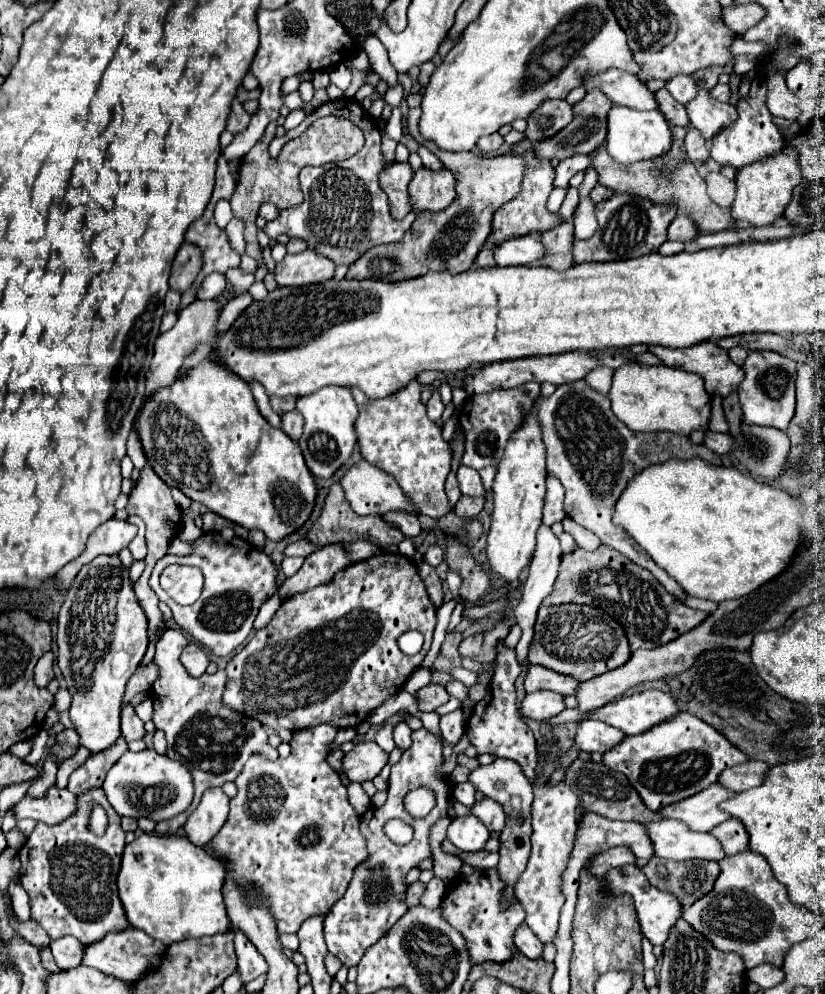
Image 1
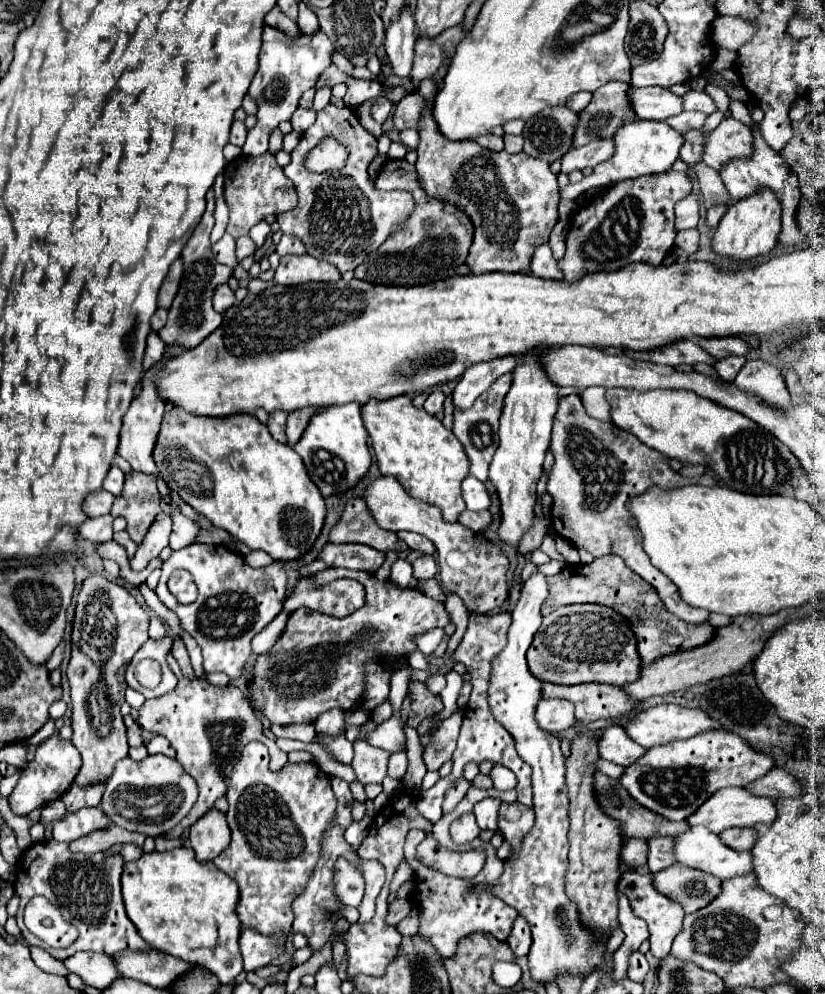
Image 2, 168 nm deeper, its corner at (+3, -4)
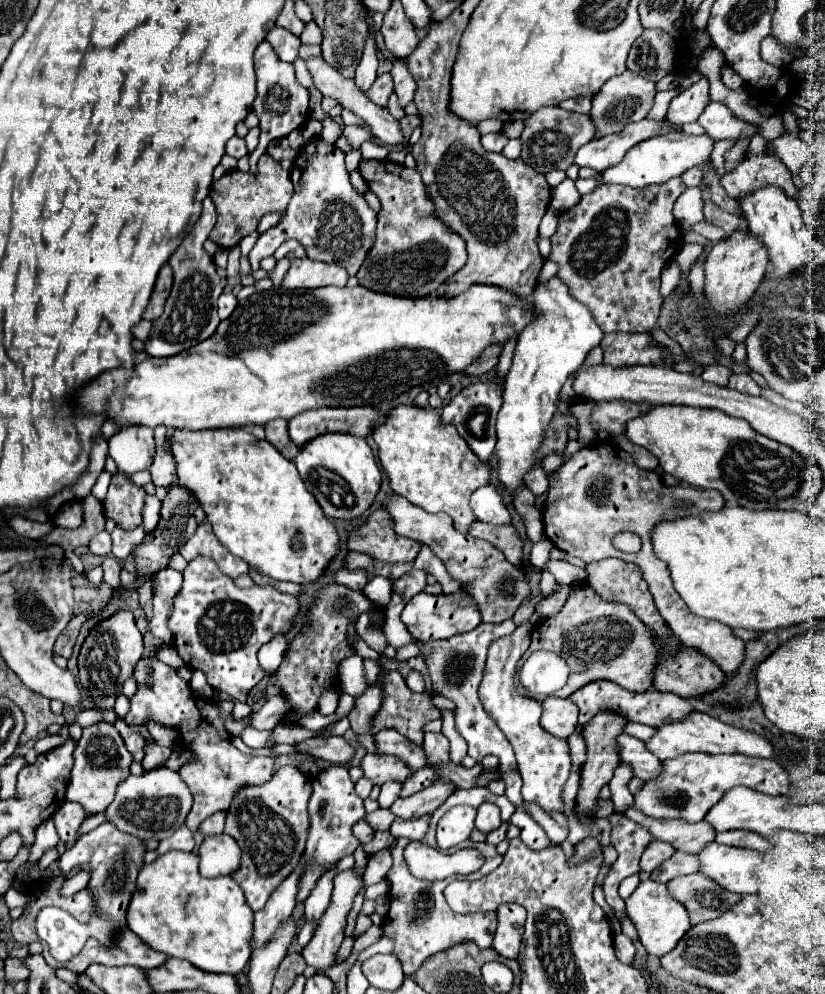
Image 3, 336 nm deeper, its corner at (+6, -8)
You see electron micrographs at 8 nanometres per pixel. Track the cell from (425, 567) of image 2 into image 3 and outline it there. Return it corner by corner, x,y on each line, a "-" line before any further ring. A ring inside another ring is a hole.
411,570
409,574
405,574
405,576
401,576
395,584
393,584
393,592
397,592
401,598
403,598
403,602
409,602
415,594
419,594
419,592
423,592
423,588
425,588
425,572
421,572
421,570

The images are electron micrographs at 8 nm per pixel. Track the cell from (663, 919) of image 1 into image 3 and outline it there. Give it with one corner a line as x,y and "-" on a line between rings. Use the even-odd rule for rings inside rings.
653,880
641,882
637,886
637,890
625,900
625,904
627,904
627,916
633,920
641,944
645,946
647,954
653,954
657,958
671,952
677,946
677,942
685,936
685,932
691,928
689,914
687,914
685,906
679,904
669,894
665,884
659,884
659,882
653,882

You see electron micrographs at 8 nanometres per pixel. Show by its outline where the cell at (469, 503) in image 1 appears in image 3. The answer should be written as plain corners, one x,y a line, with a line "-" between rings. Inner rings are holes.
475,522
469,530
471,536
491,542
499,548
515,566
523,564
523,542
513,526
491,526
485,522

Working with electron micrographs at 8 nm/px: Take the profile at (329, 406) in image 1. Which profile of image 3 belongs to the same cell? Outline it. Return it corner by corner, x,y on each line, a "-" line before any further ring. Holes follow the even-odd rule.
325,434
299,450
293,460
307,490
315,496
325,516
335,520
355,520
361,518
371,504
375,502
377,492
381,490
381,468
373,456
371,446
349,434

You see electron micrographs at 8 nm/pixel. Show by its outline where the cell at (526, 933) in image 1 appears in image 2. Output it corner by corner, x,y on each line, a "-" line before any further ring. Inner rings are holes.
522,916
516,918
516,924
512,926
512,932
510,932
506,942
516,956
528,956
528,952
530,952
530,928

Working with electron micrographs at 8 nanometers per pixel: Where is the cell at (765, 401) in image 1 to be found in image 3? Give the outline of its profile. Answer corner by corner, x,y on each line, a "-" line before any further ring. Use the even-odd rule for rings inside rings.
733,374
729,378
727,386
737,390
737,392
743,392
743,394
753,394
753,396
761,394
761,386
749,374

